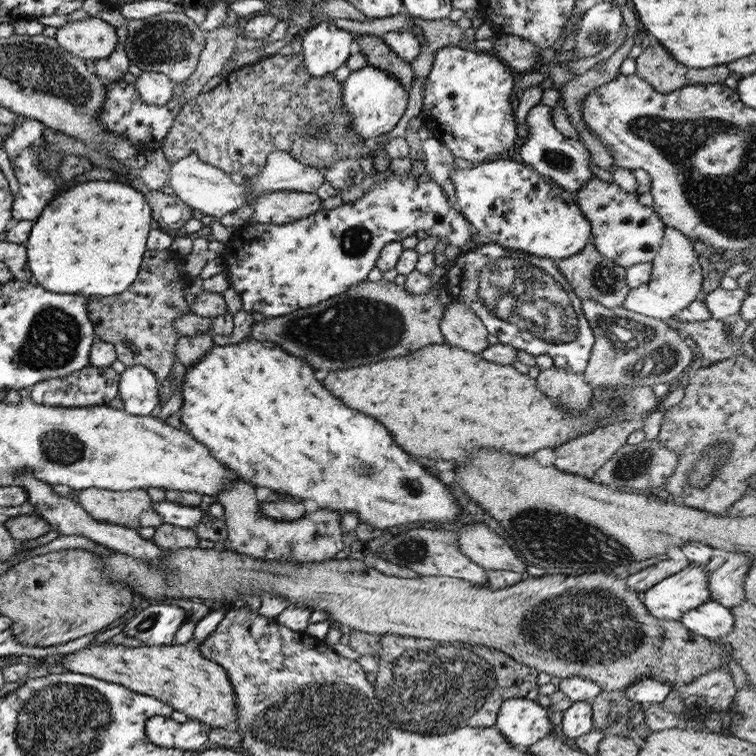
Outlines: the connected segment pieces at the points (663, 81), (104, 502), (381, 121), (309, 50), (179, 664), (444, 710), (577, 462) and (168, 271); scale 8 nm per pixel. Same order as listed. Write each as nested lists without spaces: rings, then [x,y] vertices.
[[[649,44],[634,58],[634,76],[640,77],[652,90],[669,93],[688,85],[723,83],[729,70],[723,66],[713,68],[688,68],[678,64],[659,46]]]
[[[85,488],[74,493],[75,501],[96,521],[138,528],[156,527],[162,518],[152,509],[152,500],[146,489],[133,488],[113,491],[100,488]]]
[[[365,66],[351,71],[341,84],[341,102],[346,115],[350,116],[348,128],[363,142],[370,143],[374,137],[389,133],[406,110],[405,87],[381,69]]]
[[[331,20],[314,21],[297,37],[301,41],[303,68],[313,78],[334,73],[345,64],[354,41],[352,33],[337,28]]]
[[[190,639],[185,644],[152,647],[125,647],[99,642],[67,653],[60,664],[69,672],[96,677],[97,680],[119,684],[131,692],[152,696],[173,710],[185,713],[188,718],[213,728],[228,728],[236,719],[236,702],[225,669],[201,656],[198,644]]]
[[[382,635],[380,638],[380,651],[377,654],[376,661],[378,667],[374,672],[375,684],[373,684],[373,690],[379,704],[381,704],[383,714],[394,727],[424,735],[440,735],[461,727],[491,727],[504,700],[507,700],[509,697],[525,697],[529,690],[537,687],[536,676],[538,672],[535,669],[513,660],[510,656],[494,648],[469,646],[469,643],[439,643],[427,639],[409,638],[409,636]]]
[[[635,418],[620,423],[608,424],[604,427],[597,427],[588,433],[583,433],[568,440],[565,444],[561,444],[559,448],[555,448],[553,467],[561,472],[582,476],[591,480],[597,469],[601,468],[613,456],[613,453],[626,443],[627,437],[631,432],[641,428],[642,418]]]
[[[171,249],[144,252],[136,279],[123,292],[86,299],[88,319],[96,339],[111,344],[116,359],[125,367],[141,366],[154,374],[160,383],[168,378],[175,358],[175,344],[181,337],[175,332],[174,320],[188,313],[185,287],[189,278],[178,271],[183,257]]]

